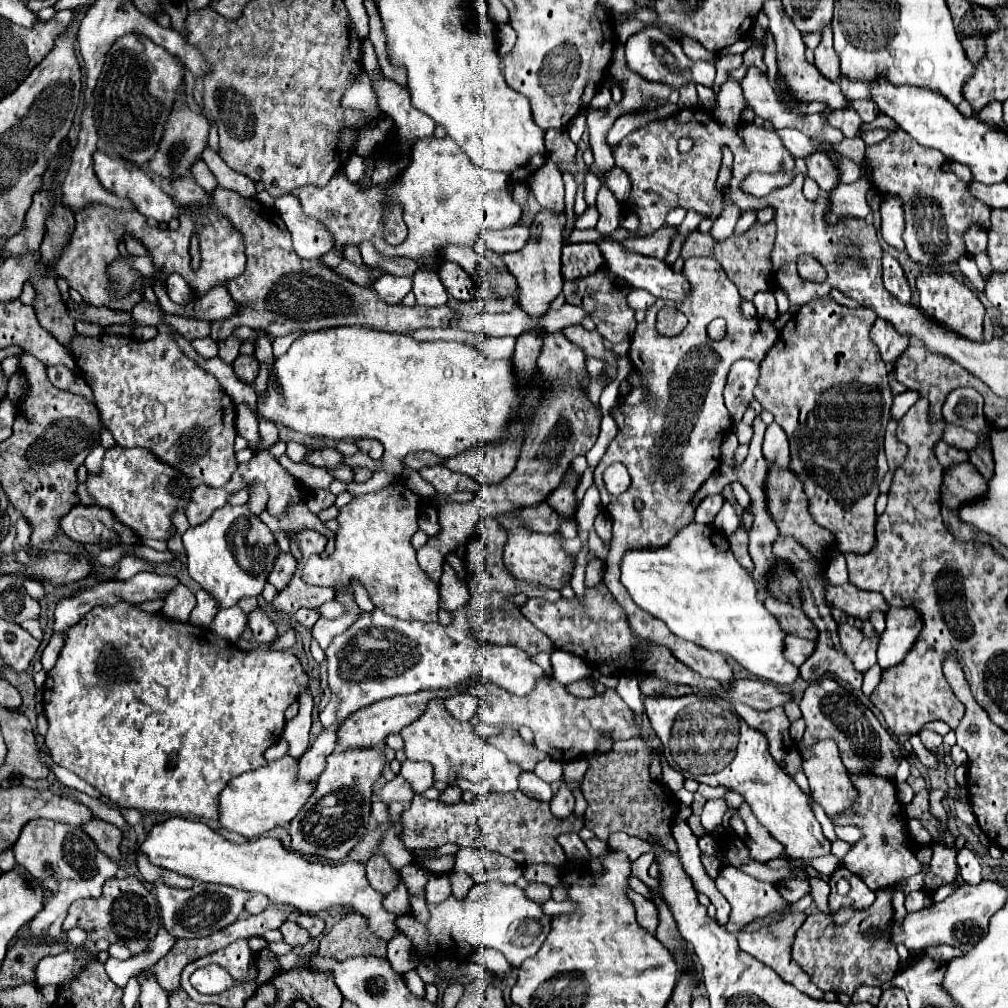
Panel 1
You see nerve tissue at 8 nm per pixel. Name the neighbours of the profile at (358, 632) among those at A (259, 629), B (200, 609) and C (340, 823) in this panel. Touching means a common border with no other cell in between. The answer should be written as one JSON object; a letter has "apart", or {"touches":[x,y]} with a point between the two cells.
{"A":"apart","B":"apart","C":{"touches":[325,765]}}

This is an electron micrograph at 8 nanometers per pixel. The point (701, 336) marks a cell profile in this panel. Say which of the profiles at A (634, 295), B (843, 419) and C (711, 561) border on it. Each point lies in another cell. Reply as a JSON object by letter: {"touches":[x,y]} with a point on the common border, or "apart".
{"A":{"touches":[651,304]},"B":{"touches":[770,348]},"C":{"touches":[652,614]}}

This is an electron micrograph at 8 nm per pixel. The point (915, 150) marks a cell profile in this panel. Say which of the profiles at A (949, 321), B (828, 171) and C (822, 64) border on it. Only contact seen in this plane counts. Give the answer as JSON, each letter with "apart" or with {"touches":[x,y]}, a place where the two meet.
{"A":{"touches":[934,270]},"B":"apart","C":"apart"}

